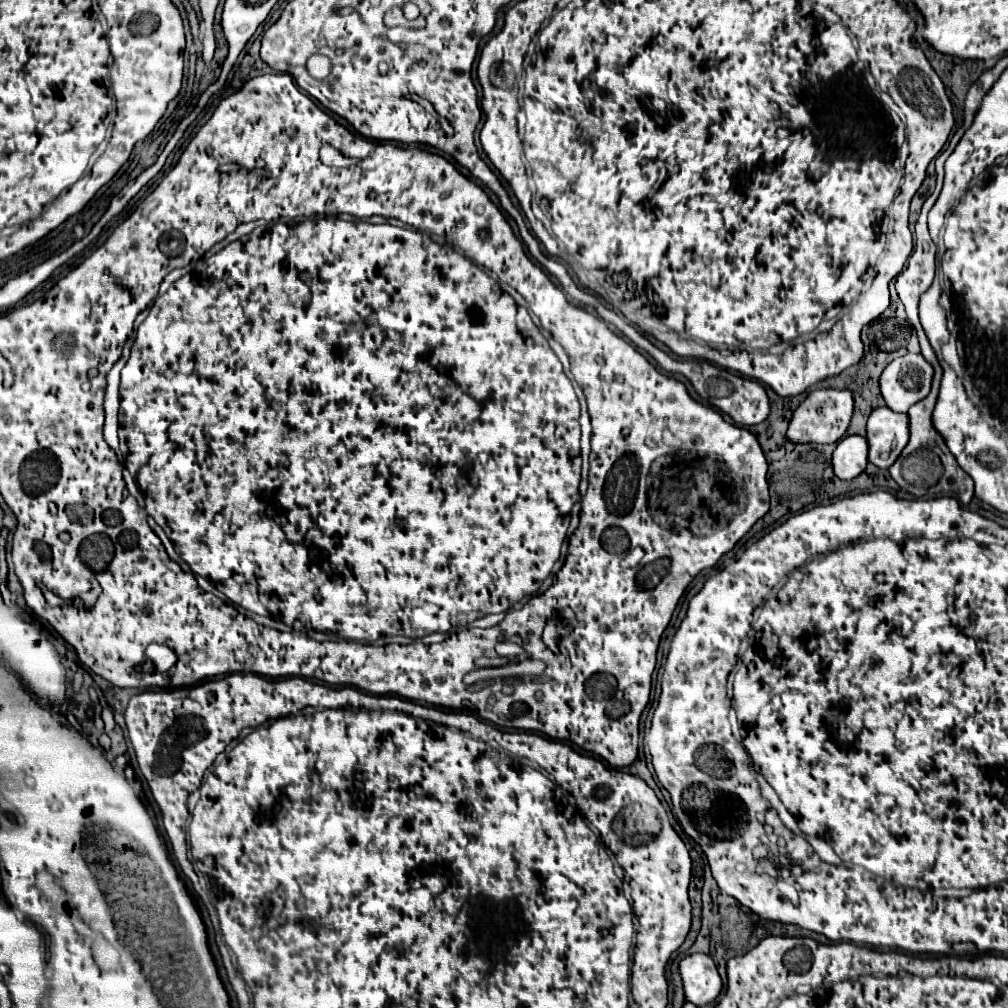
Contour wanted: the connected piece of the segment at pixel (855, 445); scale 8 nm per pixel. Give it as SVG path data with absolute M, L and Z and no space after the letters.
M845 436L831 458L833 470L841 480L853 480L859 476L867 466L867 452L869 444L863 436Z

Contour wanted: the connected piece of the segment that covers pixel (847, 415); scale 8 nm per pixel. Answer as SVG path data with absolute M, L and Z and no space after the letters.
M825 388L825 390L815 390L811 392L799 408L793 412L793 418L789 422L787 438L791 442L799 444L835 444L839 442L851 422L853 416L853 394L851 390L835 390L835 388Z

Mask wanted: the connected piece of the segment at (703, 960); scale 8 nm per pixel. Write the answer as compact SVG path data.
M689 954L681 960L679 972L683 978L685 998L697 1006L715 1002L723 990L721 976L709 954Z

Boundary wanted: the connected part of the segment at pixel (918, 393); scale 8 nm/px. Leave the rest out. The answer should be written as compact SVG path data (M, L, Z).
M921 354L895 358L881 374L881 394L895 412L907 412L931 390L933 366Z

